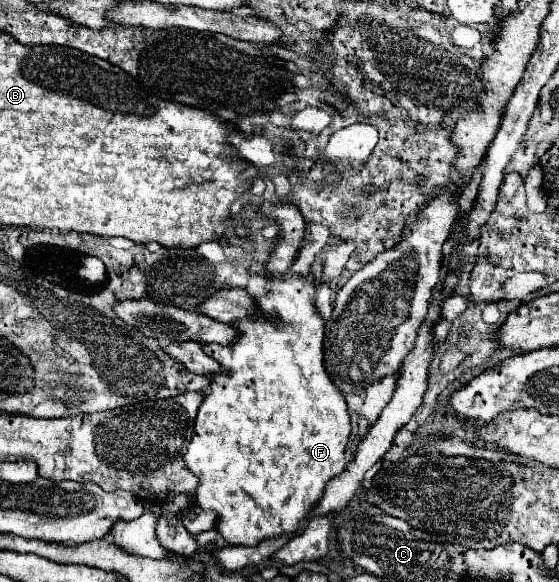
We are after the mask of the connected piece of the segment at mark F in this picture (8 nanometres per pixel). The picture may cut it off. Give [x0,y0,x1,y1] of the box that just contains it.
[183,202,351,546]

